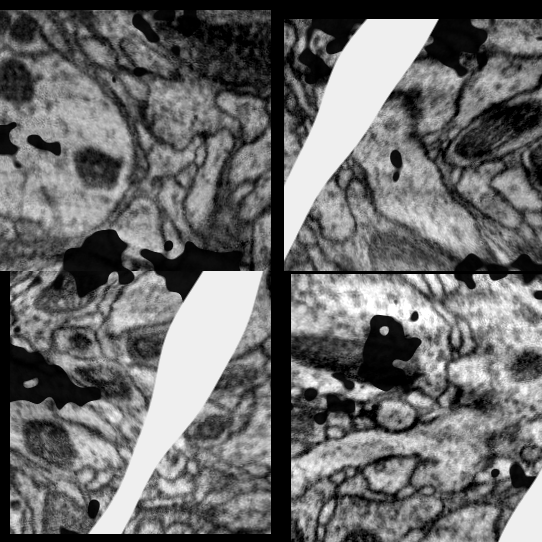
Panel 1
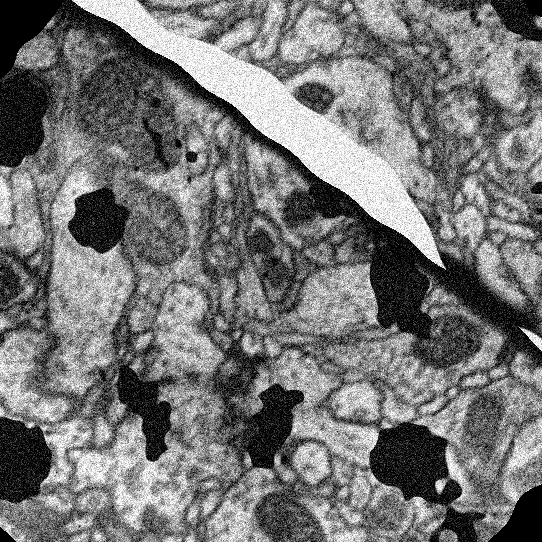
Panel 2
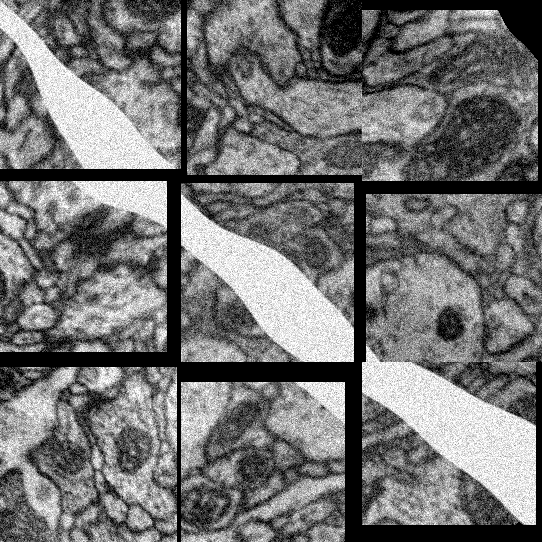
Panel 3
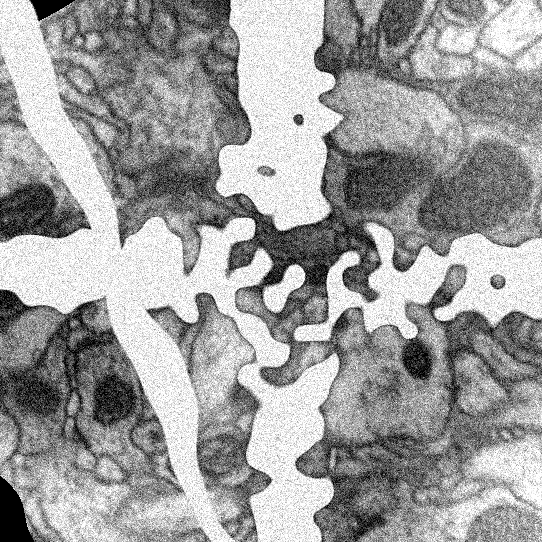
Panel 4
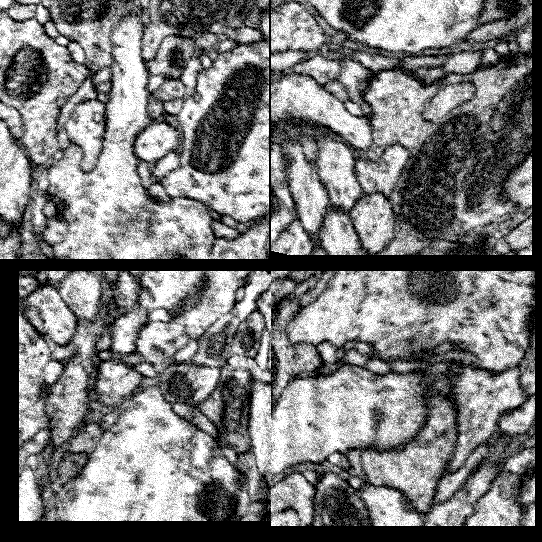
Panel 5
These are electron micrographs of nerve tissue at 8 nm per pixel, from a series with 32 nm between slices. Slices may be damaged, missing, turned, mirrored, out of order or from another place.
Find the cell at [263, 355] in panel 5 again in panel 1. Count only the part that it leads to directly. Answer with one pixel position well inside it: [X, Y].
[93, 320]

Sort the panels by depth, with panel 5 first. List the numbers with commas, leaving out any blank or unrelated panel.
5, 1, 2, 4, 3

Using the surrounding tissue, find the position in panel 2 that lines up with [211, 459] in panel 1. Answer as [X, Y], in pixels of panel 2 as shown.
[440, 193]

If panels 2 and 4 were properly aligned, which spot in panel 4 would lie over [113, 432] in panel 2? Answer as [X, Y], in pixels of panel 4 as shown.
[219, 74]

